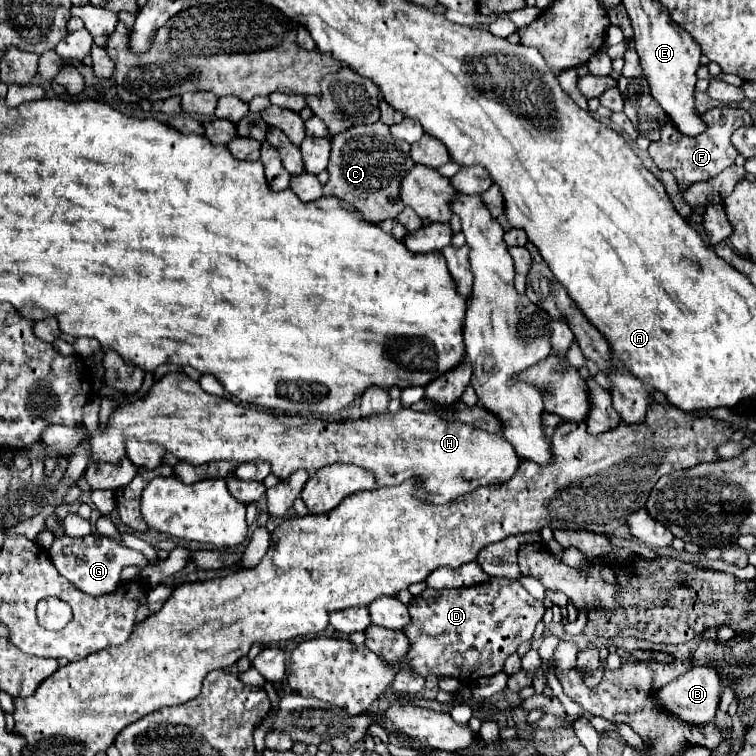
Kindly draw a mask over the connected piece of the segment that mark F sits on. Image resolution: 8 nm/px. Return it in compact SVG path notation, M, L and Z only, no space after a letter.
M722 105L722 107L710 107L706 109L702 115L702 121L706 121L706 131L700 133L698 137L686 137L684 133L678 133L678 129L674 129L674 123L670 121L664 129L662 129L662 137L658 141L652 141L648 147L650 157L654 159L654 163L662 169L662 171L670 171L680 189L688 189L692 183L698 181L706 181L712 179L716 173L720 173L722 169L734 165L734 159L738 155L738 151L734 149L734 145L730 143L732 133L738 127L744 125L752 125L752 117L748 111L740 109L740 107L732 107L732 105Z

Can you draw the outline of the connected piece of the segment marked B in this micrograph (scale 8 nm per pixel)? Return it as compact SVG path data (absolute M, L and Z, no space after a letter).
M694 667L680 675L678 679L670 681L658 691L658 701L662 701L662 709L666 713L674 713L674 717L682 717L682 721L690 721L690 725L704 725L710 723L716 715L718 701L720 701L720 679L712 667Z

